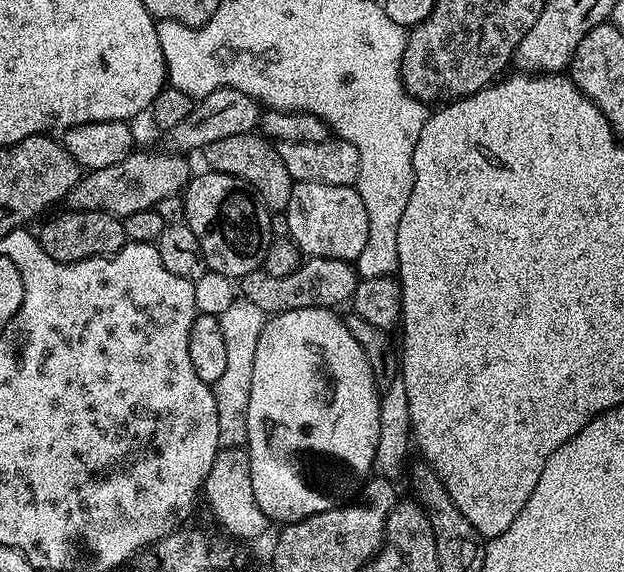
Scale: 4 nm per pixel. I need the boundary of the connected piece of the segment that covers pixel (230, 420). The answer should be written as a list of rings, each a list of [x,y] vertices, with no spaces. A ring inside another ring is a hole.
[[[244,299],[233,300],[231,307],[227,307],[227,311],[223,311],[219,317],[219,327],[223,329],[223,339],[227,343],[227,368],[211,388],[215,395],[215,411],[219,411],[221,449],[239,449],[247,442],[247,403],[251,403],[251,375],[255,372],[255,351],[259,344],[259,335],[263,335],[266,320],[267,314],[259,311],[255,303],[247,303]]]

